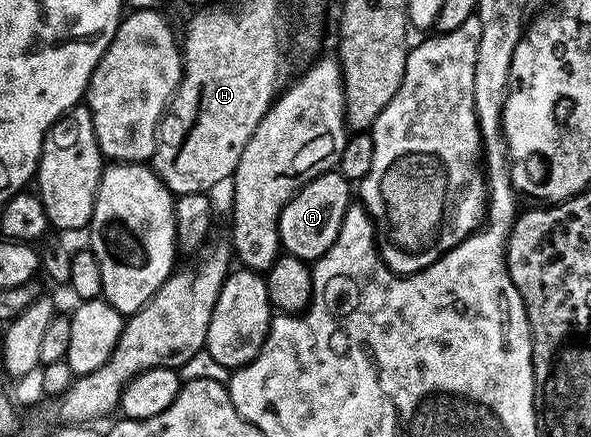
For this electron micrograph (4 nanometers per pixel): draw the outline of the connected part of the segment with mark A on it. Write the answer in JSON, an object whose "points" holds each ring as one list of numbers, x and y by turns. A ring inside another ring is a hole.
{"points":[[339,169,327,170,319,174,310,184,306,184,282,208,282,216,278,220,278,236,285,254,293,254,303,262,312,264,321,258,338,240,338,228,342,228,342,216,346,216,350,199,348,199,350,183,343,178]]}

